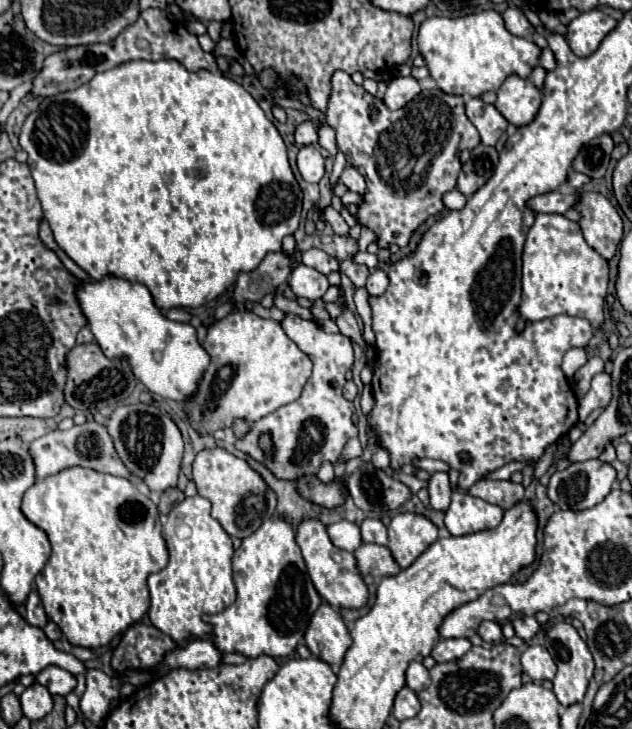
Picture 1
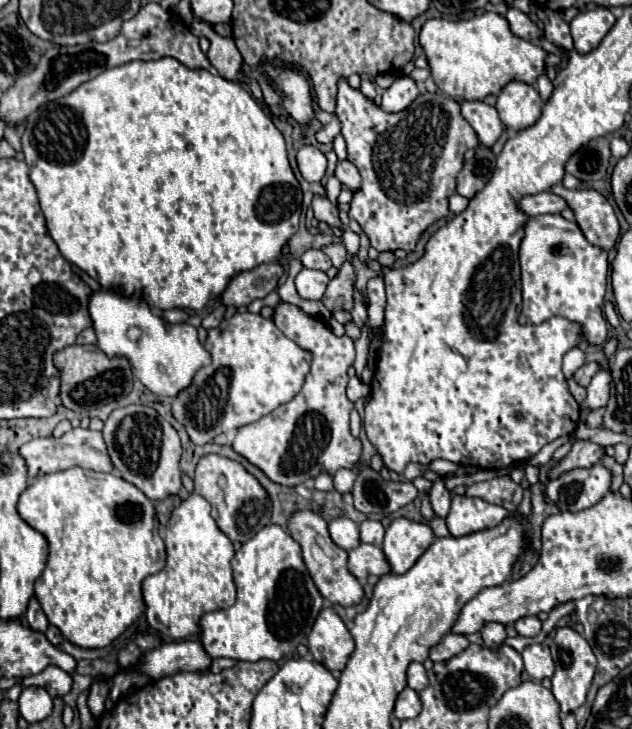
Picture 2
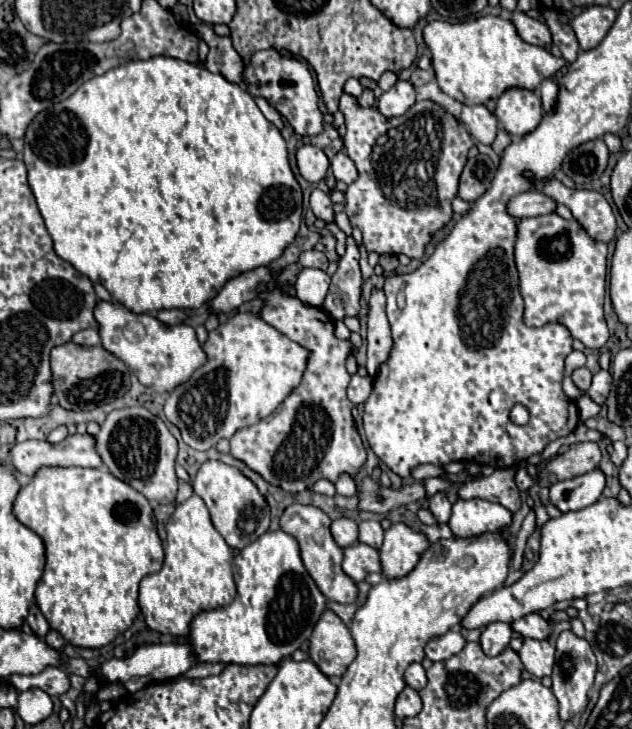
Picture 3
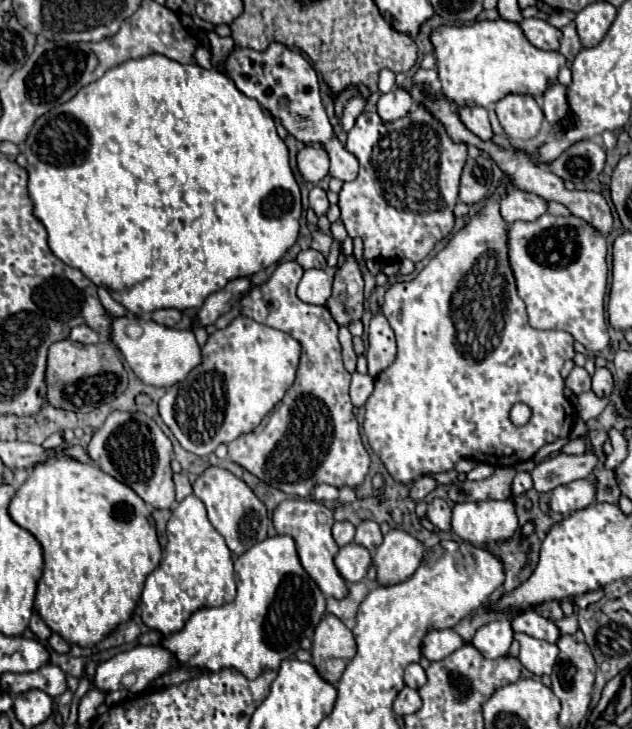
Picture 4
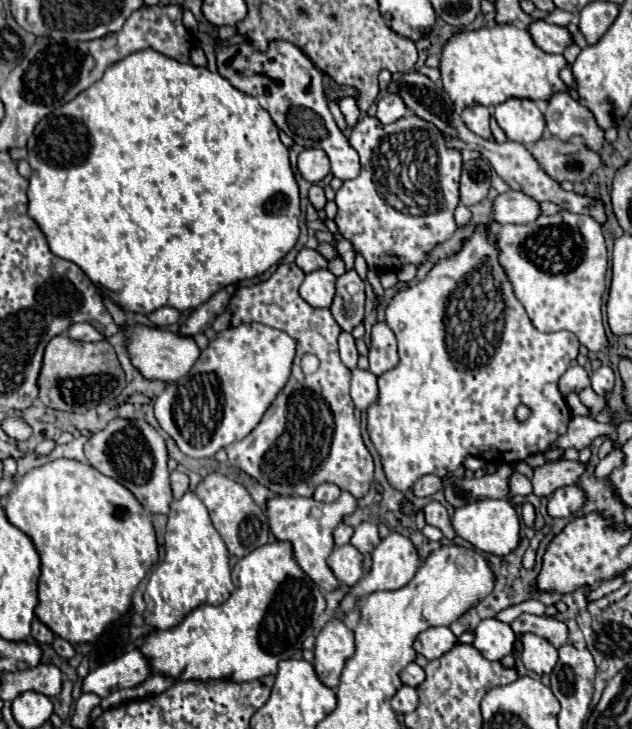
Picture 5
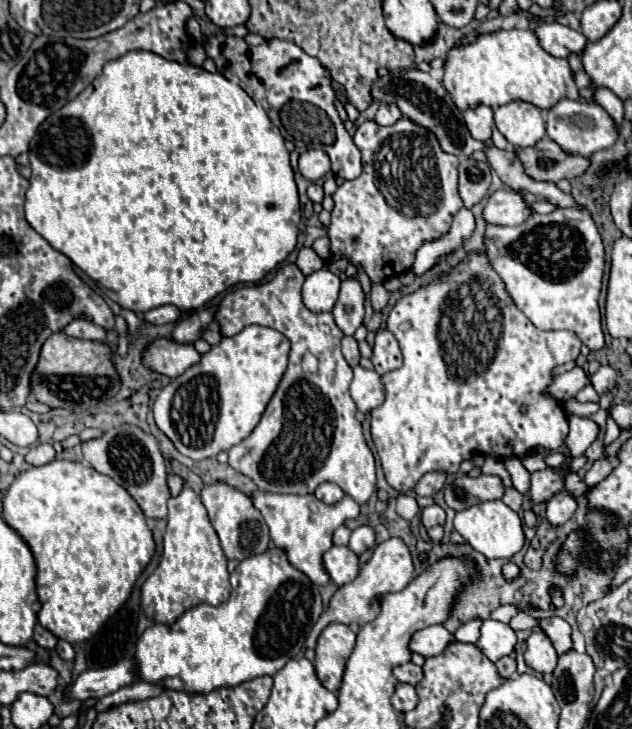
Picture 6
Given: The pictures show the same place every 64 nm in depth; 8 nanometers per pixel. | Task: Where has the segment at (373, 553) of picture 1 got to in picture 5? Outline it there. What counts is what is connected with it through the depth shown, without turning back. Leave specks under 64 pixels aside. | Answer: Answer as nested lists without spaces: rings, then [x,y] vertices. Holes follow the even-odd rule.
[[[346,544],[342,548],[334,548],[334,552],[330,554],[330,560],[328,560],[336,578],[348,586],[356,584],[362,578],[362,574],[364,574],[362,562],[364,562],[362,552],[352,548],[352,544]]]

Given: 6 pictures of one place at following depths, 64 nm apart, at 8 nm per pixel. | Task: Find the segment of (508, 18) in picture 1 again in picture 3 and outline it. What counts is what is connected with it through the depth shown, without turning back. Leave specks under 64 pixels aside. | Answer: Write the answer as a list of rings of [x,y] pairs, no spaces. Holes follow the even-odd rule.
[[[514,10],[510,20],[516,26],[518,36],[522,40],[526,40],[528,44],[536,44],[536,46],[544,46],[546,48],[552,42],[550,32],[548,32],[548,26],[542,24],[542,22],[538,22],[538,20],[534,20],[534,18],[530,18],[530,16],[526,16],[524,12]]]

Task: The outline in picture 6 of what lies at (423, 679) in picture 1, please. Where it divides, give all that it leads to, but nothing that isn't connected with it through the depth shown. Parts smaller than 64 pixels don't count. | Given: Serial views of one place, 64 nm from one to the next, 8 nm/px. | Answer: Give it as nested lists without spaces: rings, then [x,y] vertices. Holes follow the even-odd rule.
[[[408,662],[408,664],[402,664],[402,666],[394,668],[394,676],[398,678],[398,682],[406,682],[406,684],[416,686],[422,680],[424,674],[422,674],[422,668],[420,666]]]

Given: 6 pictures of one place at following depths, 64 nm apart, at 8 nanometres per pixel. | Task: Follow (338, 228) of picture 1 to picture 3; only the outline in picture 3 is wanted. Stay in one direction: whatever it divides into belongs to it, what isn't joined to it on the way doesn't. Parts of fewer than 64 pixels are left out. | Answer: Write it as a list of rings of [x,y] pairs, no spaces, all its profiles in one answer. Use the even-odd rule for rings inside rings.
[[[316,188],[310,196],[310,206],[312,206],[312,212],[316,218],[320,218],[324,222],[334,222],[334,204],[326,192]]]

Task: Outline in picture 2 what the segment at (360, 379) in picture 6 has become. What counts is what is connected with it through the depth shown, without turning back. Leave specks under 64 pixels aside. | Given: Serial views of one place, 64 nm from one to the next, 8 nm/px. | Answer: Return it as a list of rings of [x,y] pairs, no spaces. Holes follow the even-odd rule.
[[[356,376],[350,378],[348,388],[346,388],[346,394],[348,394],[348,400],[350,400],[350,402],[356,402],[358,398],[366,398],[368,392],[370,392],[370,388],[368,388],[360,378],[356,378]]]

